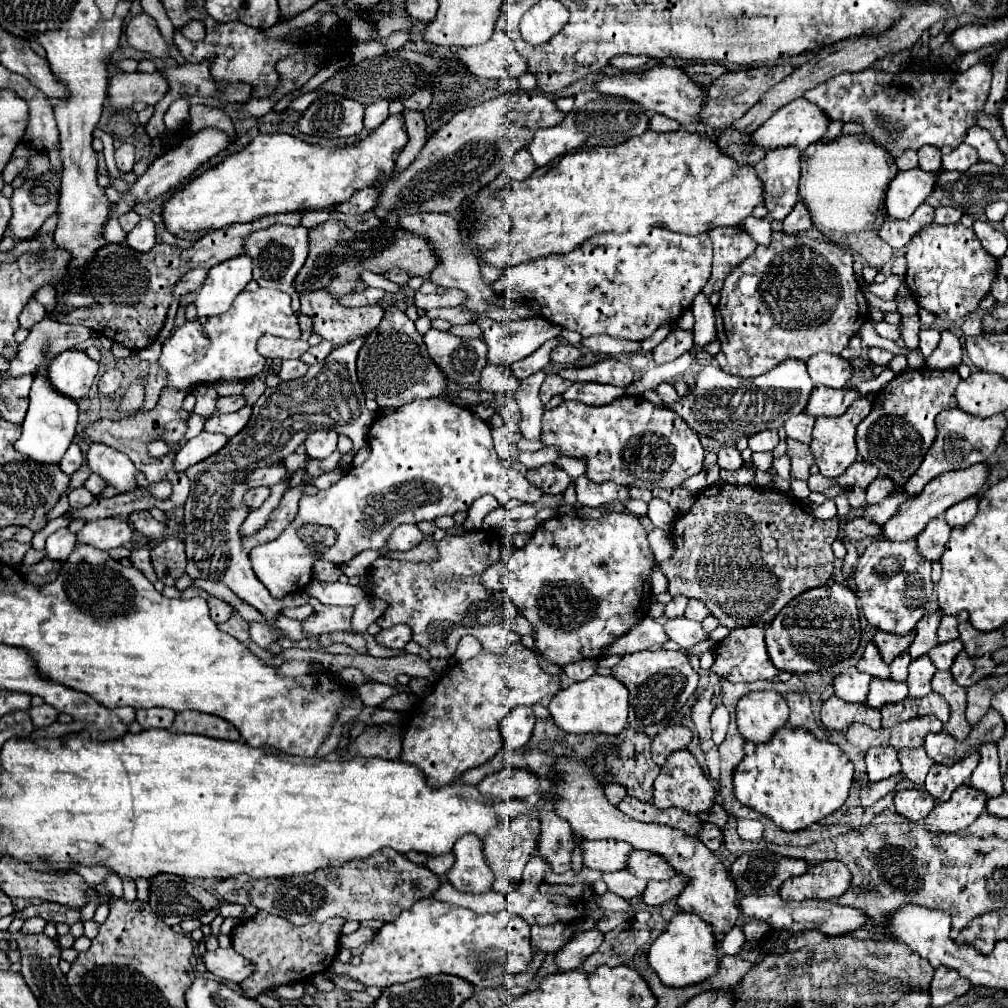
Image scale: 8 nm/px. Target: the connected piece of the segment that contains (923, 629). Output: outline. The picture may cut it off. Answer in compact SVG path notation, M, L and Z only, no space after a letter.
M935 610L935 612L925 614L925 616L917 622L915 640L913 640L913 644L909 646L911 658L919 658L919 656L927 654L933 646L939 644L939 642L937 642L937 626L939 626L941 616L943 616L943 612L941 612L941 610Z

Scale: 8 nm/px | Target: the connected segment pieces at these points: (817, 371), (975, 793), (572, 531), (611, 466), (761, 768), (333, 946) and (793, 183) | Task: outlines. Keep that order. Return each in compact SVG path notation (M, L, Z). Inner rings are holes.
M819 352L817 356L811 356L807 360L807 370L815 386L829 386L829 388L843 388L851 384L855 376L855 368L851 360L845 360L843 356Z
M965 784L953 792L949 802L939 802L925 818L925 824L931 832L957 832L973 824L985 806L985 792Z
M605 512L597 520L587 520L573 514L563 514L541 522L529 542L509 556L503 572L503 586L509 600L535 628L535 652L565 668L571 662L597 660L605 656L607 646L647 616L651 572L655 564L655 556L647 542L647 532L637 516L627 512Z
M621 396L605 406L587 406L577 400L567 400L553 410L543 414L543 432L545 446L557 446L567 456L587 458L587 474L593 482L613 480L623 486L637 488L679 488L689 476L699 474L703 468L703 446L695 430L677 416L671 408L653 406L643 396Z
M785 724L773 740L757 744L755 754L745 756L733 772L735 798L769 816L787 832L803 830L823 816L835 812L849 796L853 784L853 764L837 744L817 740L809 730Z
M259 910L255 918L241 922L231 932L233 948L247 960L253 960L253 964L257 964L253 976L249 976L249 980L241 984L245 996L255 998L257 994L271 992L281 984L307 982L311 976L327 972L335 962L343 924L343 918L329 918L325 922L309 922L305 926L295 926L289 920L269 914L265 910Z
M793 146L769 150L767 156L755 164L757 176L765 182L765 206L769 208L769 216L775 220L783 220L793 206L797 204L797 186L799 186L799 172L801 172L801 150Z

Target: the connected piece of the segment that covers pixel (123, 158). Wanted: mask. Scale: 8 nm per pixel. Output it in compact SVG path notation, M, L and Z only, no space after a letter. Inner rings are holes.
M121 144L117 150L115 150L115 162L117 162L117 168L121 172L131 172L133 170L133 164L135 164L135 146L133 144Z

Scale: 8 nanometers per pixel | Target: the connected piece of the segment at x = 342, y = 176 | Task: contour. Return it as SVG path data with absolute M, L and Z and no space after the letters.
M403 114L389 116L365 140L345 148L327 148L319 144L309 144L291 134L259 134L241 152L227 156L221 164L191 180L181 192L177 190L163 206L163 222L173 236L193 242L199 240L207 230L219 230L235 222L253 222L263 216L275 216L287 212L325 210L329 206L349 200L357 190L377 186L379 178L389 178L395 168L395 158L401 154L405 144L407 144L407 132Z

